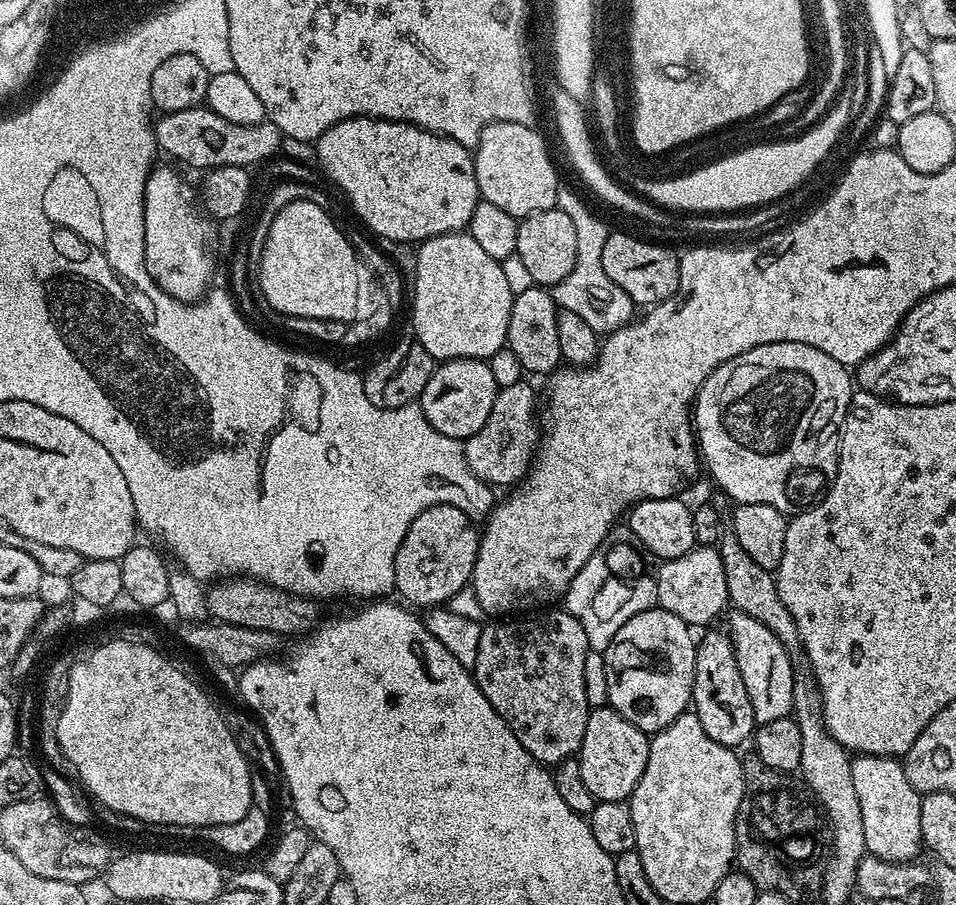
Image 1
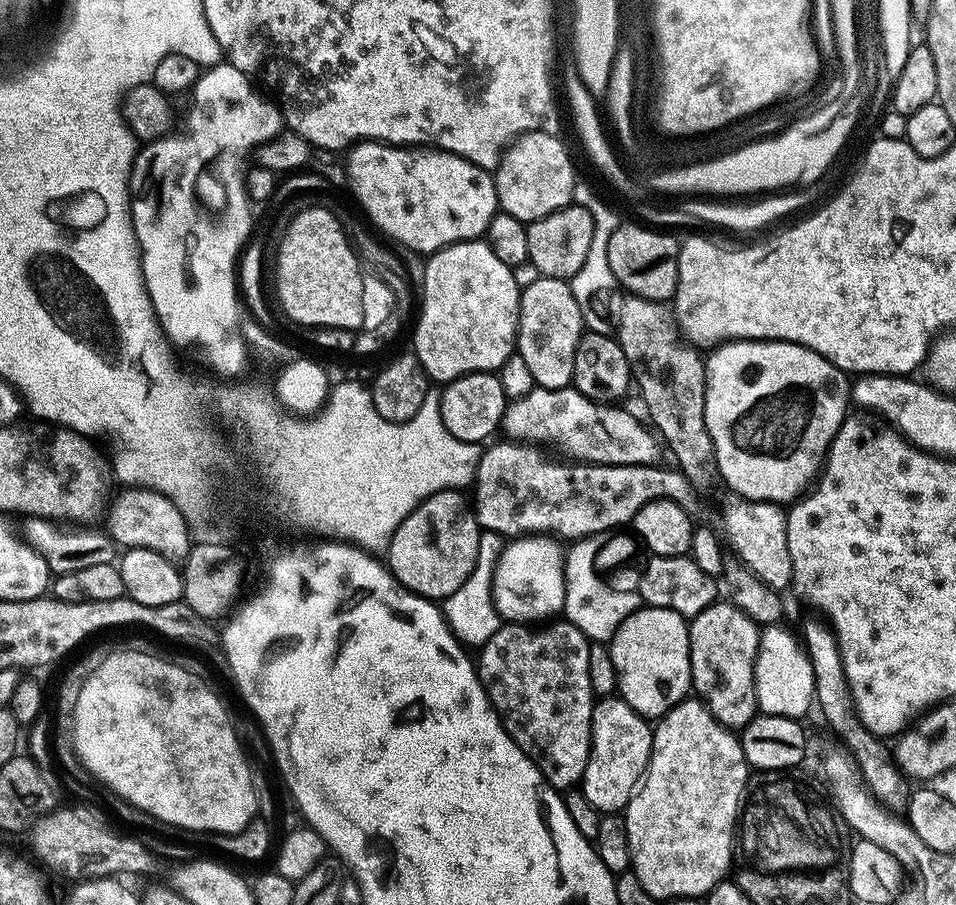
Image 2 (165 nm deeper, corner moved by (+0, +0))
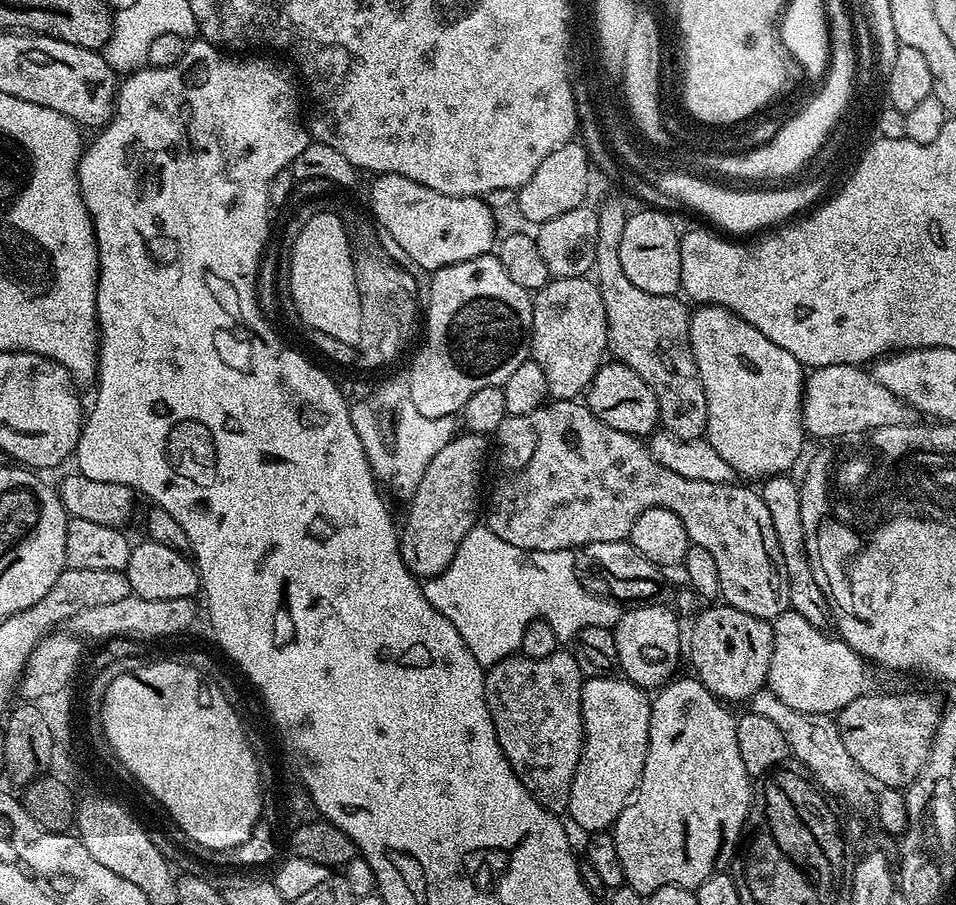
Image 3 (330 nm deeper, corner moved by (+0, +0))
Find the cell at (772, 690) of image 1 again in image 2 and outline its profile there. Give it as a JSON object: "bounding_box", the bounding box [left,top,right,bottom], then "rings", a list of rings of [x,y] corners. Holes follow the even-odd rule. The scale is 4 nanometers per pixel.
{"bounding_box":[756,623,816,718],"rings":[[[779,623],[767,625],[760,633],[760,649],[756,655],[756,703],[759,711],[765,716],[790,716],[804,718],[814,704],[816,682],[812,663],[799,639],[792,637],[788,628],[780,628]]]}

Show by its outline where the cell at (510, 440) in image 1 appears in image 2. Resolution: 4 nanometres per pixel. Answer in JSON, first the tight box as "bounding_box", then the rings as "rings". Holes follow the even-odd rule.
{"bounding_box":[502,386,662,465],"rings":[[[575,386],[567,388],[532,388],[530,394],[511,401],[504,409],[502,428],[509,437],[521,442],[544,442],[550,440],[566,452],[570,452],[577,461],[589,464],[650,464],[659,465],[662,444],[657,433],[643,419],[623,412],[620,406],[597,404],[586,398]]]}

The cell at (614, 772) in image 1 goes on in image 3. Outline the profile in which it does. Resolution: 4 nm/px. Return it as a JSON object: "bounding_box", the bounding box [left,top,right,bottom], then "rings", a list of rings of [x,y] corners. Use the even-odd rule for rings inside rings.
{"bounding_box":[567,676,652,834],"rings":[[[590,676],[582,686],[584,748],[570,786],[567,815],[584,834],[611,829],[640,786],[648,753],[652,706],[645,689],[627,678]]]}

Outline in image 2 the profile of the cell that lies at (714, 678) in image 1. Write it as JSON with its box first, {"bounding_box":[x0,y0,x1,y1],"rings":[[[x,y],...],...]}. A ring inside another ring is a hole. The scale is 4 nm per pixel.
{"bounding_box":[688,602,760,730],"rings":[[[717,602],[691,617],[688,625],[690,642],[690,666],[692,667],[692,688],[695,695],[708,707],[710,714],[720,725],[729,730],[742,730],[758,714],[756,703],[756,655],[760,649],[760,633],[756,621],[745,614],[743,608],[731,602]]]}

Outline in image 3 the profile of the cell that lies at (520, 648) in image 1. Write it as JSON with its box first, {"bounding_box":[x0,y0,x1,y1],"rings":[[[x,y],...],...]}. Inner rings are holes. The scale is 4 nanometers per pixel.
{"bounding_box":[484,650,585,814],"rings":[[[557,650],[546,658],[513,654],[491,665],[484,673],[486,706],[494,722],[498,746],[502,746],[502,754],[506,754],[522,786],[526,786],[528,793],[548,812],[564,814],[568,811],[570,786],[584,748],[584,719],[580,703],[585,679],[578,662],[568,650]]]}

